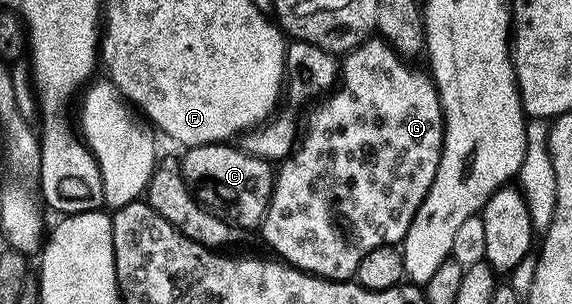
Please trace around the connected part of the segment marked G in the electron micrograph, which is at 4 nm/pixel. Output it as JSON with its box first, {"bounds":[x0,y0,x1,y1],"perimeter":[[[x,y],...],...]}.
{"bounds":[262,38,444,281],"perimeter":[[[369,38],[343,57],[335,89],[317,99],[320,101],[313,106],[312,113],[308,116],[308,129],[305,132],[303,129],[302,139],[285,160],[279,161],[274,172],[272,197],[264,215],[262,233],[264,232],[265,242],[277,252],[273,253],[283,263],[299,268],[301,272],[310,272],[313,276],[323,276],[326,280],[347,281],[355,277],[362,258],[366,258],[370,250],[379,248],[382,244],[399,245],[410,230],[410,222],[418,206],[422,206],[434,182],[434,174],[438,174],[438,162],[444,149],[444,111],[440,105],[440,92],[431,75],[423,67],[411,68],[408,64],[411,63],[399,56],[382,38]]]}

